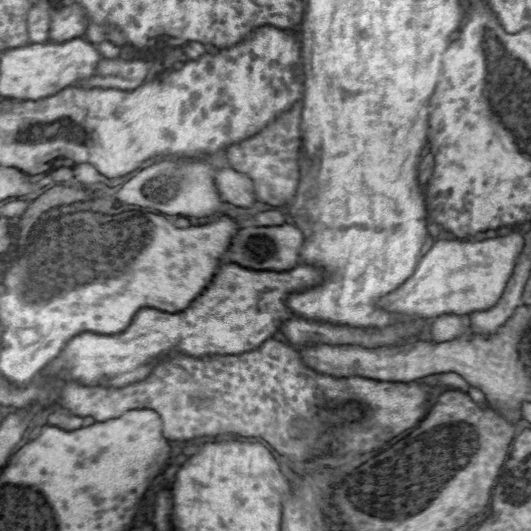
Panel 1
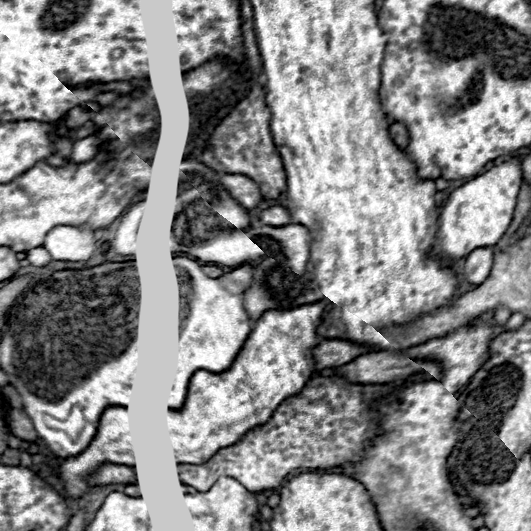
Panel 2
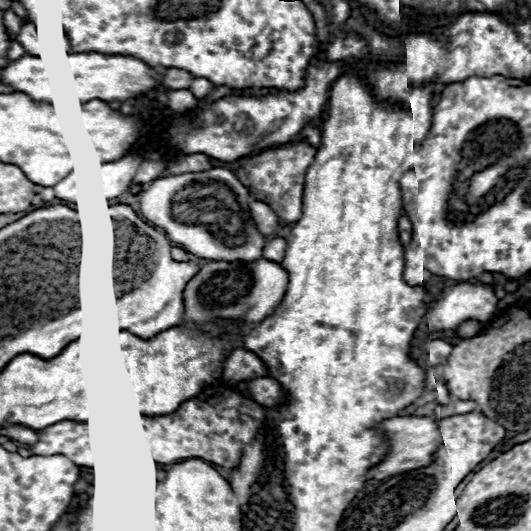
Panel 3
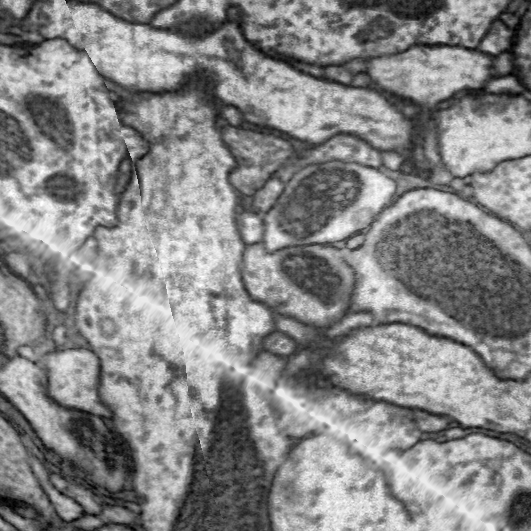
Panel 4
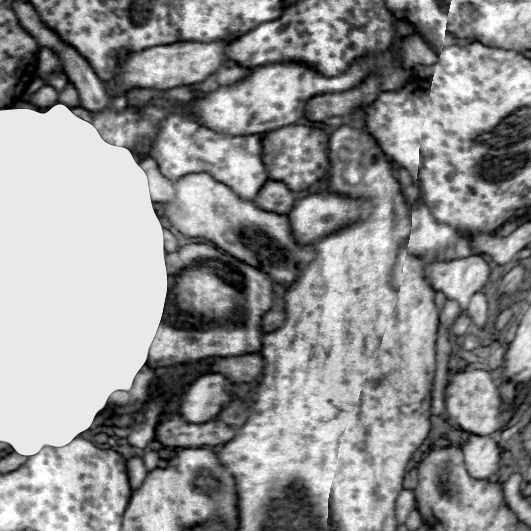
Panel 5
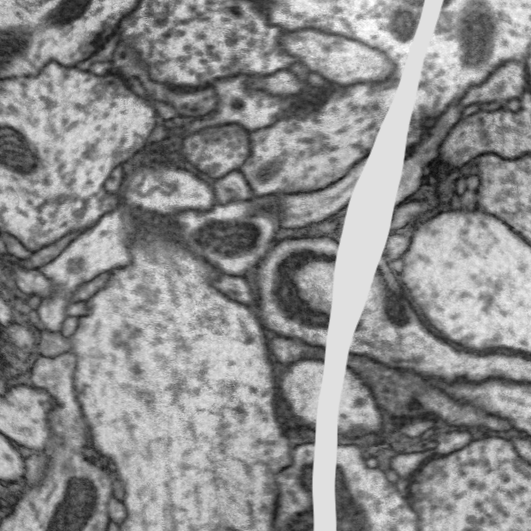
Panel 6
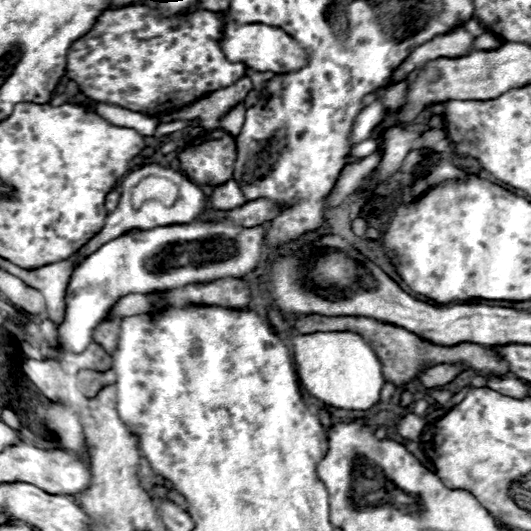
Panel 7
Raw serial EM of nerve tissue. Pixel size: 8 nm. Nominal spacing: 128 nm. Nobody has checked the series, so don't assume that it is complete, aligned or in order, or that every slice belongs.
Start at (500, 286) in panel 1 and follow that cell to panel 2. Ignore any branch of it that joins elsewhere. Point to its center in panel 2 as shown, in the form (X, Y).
(478, 214)

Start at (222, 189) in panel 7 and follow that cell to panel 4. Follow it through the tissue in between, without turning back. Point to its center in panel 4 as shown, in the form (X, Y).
(264, 198)

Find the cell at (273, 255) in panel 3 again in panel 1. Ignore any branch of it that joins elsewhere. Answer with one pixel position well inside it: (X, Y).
(267, 219)

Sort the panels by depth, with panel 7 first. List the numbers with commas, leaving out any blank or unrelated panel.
7, 6, 5, 4, 3, 2, 1

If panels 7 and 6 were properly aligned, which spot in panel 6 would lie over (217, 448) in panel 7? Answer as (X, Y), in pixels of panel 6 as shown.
(166, 433)

